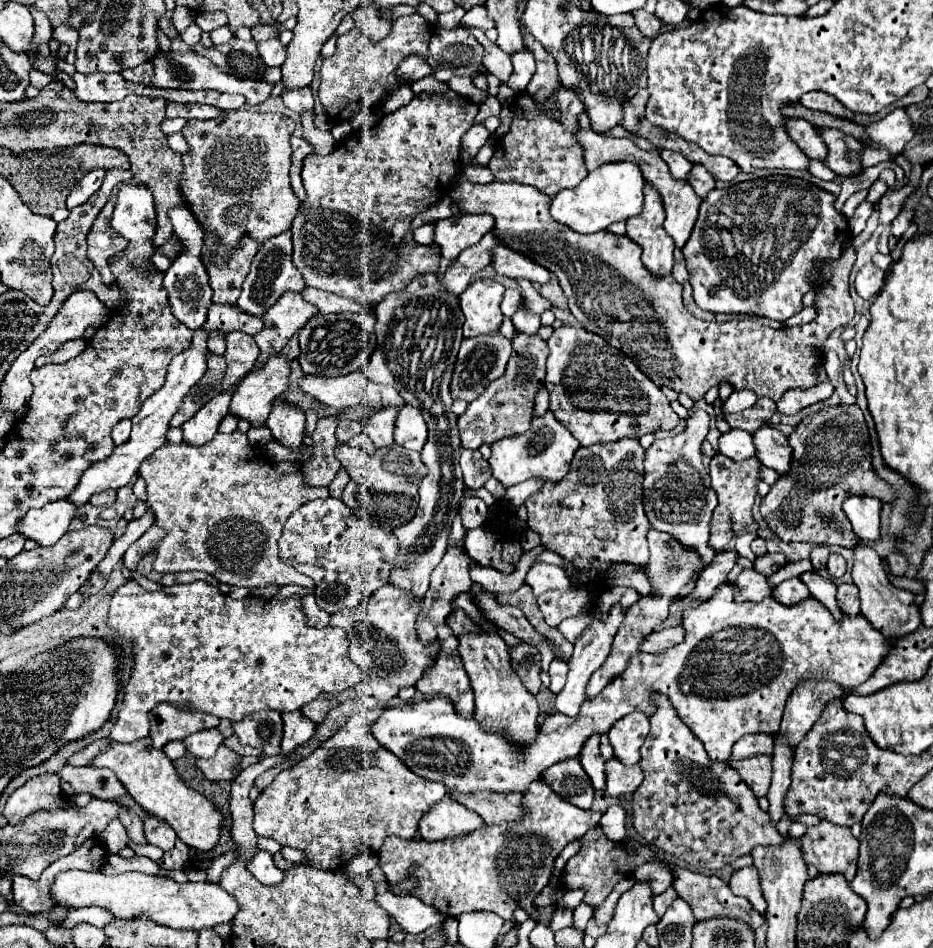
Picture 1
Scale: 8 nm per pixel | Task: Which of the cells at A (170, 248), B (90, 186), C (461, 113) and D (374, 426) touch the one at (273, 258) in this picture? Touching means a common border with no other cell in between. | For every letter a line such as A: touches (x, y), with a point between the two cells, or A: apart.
A: apart
B: apart
C: touches (293, 261)
D: apart

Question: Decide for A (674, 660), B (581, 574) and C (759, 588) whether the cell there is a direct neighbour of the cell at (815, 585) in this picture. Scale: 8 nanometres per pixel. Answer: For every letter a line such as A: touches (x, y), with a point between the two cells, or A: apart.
A: touches (826, 607)
B: apart
C: apart

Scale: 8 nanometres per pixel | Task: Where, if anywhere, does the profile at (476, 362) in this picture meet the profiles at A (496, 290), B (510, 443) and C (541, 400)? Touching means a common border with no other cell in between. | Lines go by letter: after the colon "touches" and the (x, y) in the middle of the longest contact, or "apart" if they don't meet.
A: touches (480, 334)
B: apart
C: apart

